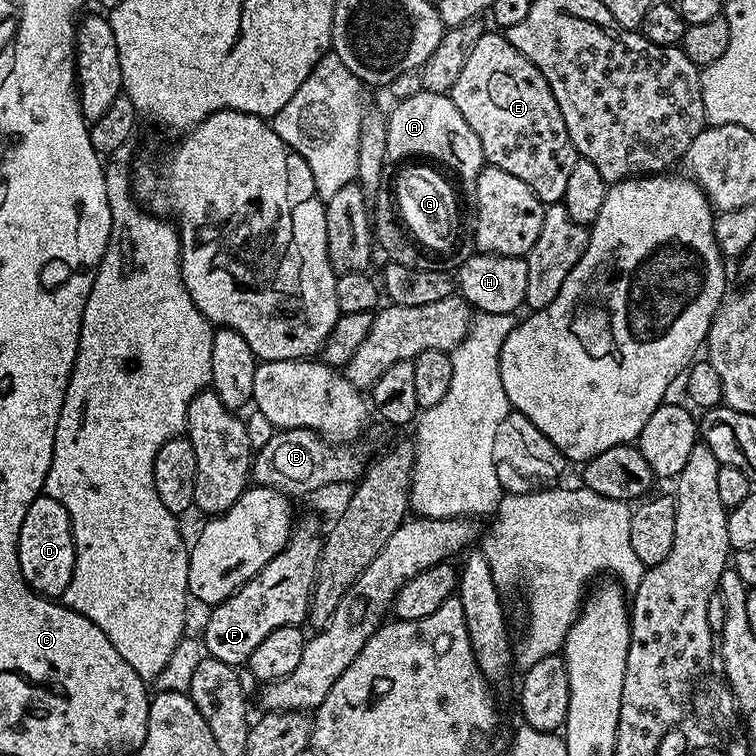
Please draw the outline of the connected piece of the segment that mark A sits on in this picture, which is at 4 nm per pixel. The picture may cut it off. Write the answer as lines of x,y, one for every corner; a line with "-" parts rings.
422,91
414,97
395,101
394,107
396,109
386,116
386,150
389,161
404,162
408,160
407,156
429,156
429,161
437,165
445,164
453,168
462,179
475,182
478,174
486,167
482,142
478,142
478,134
470,130
466,118
462,118
462,110
454,106
451,95

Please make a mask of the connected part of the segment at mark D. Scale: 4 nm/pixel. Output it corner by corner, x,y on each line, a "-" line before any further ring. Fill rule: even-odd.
36,496
34,502
30,502
30,510
26,510
26,518
22,518
22,530
18,534
16,549
22,578
29,588
37,596
63,597
66,586
70,586
76,565
76,547
66,506
49,496

